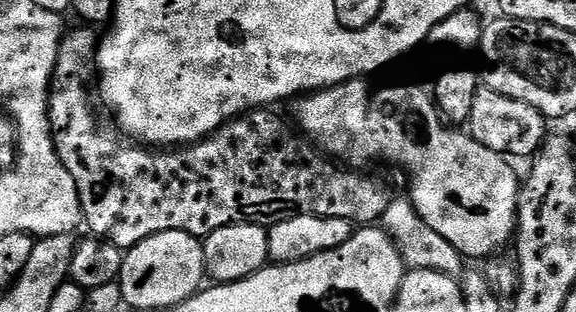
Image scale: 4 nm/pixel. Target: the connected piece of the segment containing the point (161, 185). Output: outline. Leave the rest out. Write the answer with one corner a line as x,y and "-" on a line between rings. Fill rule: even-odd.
78,26
82,27
65,32
58,50
49,118
54,131
60,136
61,146
78,151
78,159
86,170
83,171
85,178
94,187
95,205
88,227
107,235
113,246
129,249
156,233
169,231
205,237
233,223
266,221
262,219
277,221
297,215
336,217
355,225
374,225
389,209
392,194
380,180
361,175
358,171
349,171
346,168
349,166
339,165
333,158
327,157
293,126
290,128
274,109
248,111
214,132
210,138
177,149
151,149
146,145
135,145
121,130
102,127
94,112
94,99
90,96
90,86
96,83
96,56
100,39
90,32
93,30
89,26

